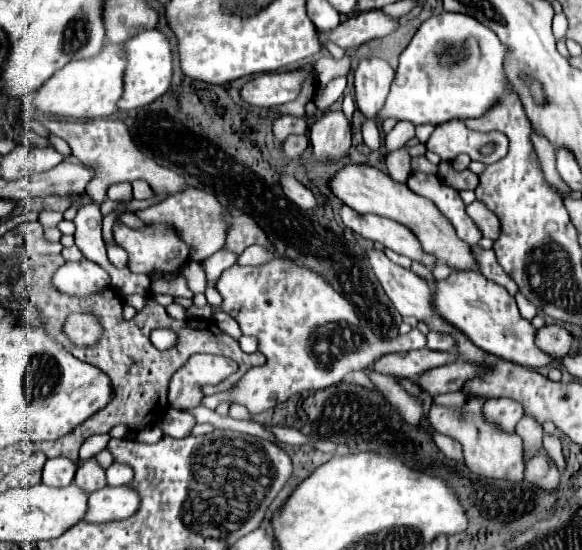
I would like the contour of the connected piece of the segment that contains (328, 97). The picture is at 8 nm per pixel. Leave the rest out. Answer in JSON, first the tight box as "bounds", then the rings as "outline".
{"bounds":[316,76,346,110],"outline":[[[346,76],[334,78],[334,80],[324,88],[322,98],[318,98],[318,100],[316,100],[316,106],[318,106],[320,110],[328,110],[328,106],[332,106],[336,100],[340,100],[340,98],[342,98],[344,90],[346,90]]]}

